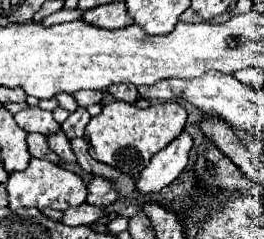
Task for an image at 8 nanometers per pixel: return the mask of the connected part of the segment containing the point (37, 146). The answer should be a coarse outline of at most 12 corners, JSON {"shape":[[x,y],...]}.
{"shape":[[40,133],[28,135],[28,151],[32,157],[58,165],[64,163],[50,151],[46,137]]}

